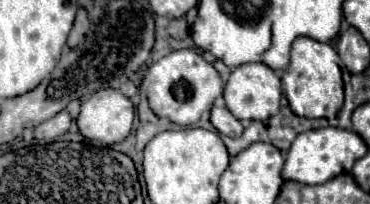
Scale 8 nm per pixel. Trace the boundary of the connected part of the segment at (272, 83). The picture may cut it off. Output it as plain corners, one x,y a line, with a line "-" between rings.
267,64
237,66
225,84
225,104
239,120
267,120
279,112
281,80

